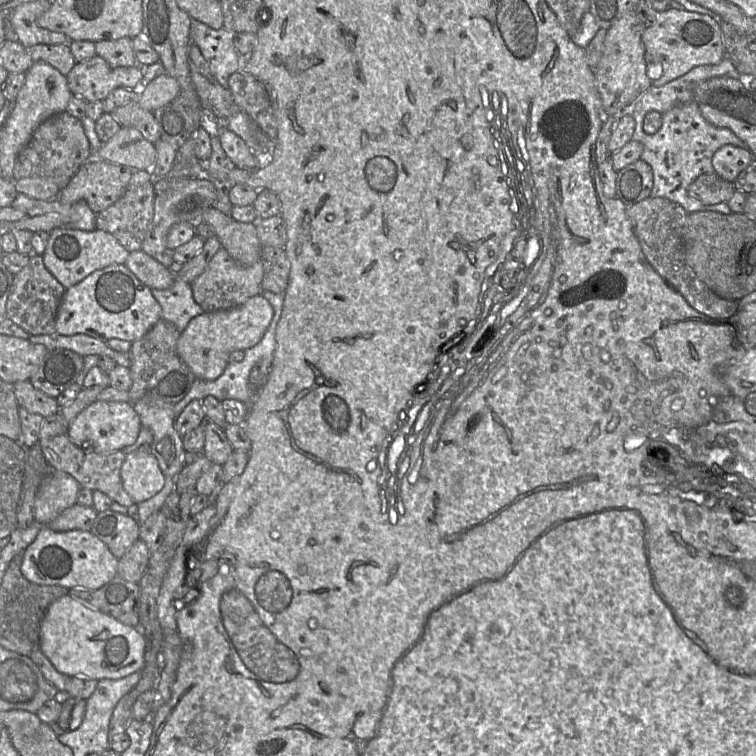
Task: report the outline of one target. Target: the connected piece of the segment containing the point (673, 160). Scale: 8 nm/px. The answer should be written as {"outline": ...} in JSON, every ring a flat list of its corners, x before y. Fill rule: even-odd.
{"outline":[[726,55,718,64,697,66,683,76,662,86,651,85,630,105,626,113,629,113,635,121,635,129,632,135,632,140,642,144,643,152,640,158,650,165,653,172,653,187,650,197,662,197,669,199,679,204,687,213,703,211,704,205,689,197,687,193,689,184,701,174,715,173,712,165,712,157,720,147,730,144,743,149,748,149,748,145,728,128,714,126,705,120,694,100,695,89,699,84,711,78,727,76,734,79,740,79,740,75,741,74,738,72,731,59],[651,111,661,114,662,125,657,132,647,134,643,129,643,121,646,114]]}

